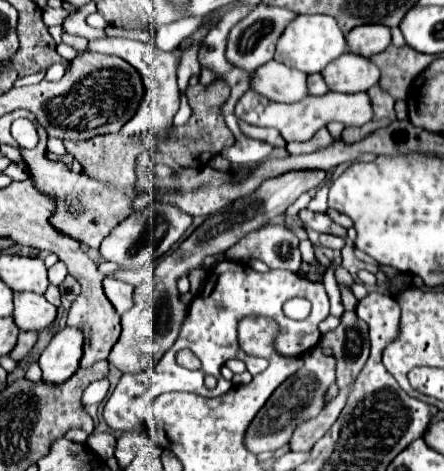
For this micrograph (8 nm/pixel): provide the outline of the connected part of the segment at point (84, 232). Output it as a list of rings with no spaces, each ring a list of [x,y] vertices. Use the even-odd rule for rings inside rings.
[[[37,128],[37,130],[39,130],[39,144],[33,150],[21,150],[21,154],[27,162],[29,174],[33,176],[35,184],[43,192],[53,194],[59,200],[59,208],[55,216],[51,216],[51,224],[59,228],[59,232],[73,236],[81,244],[87,244],[89,248],[99,248],[101,240],[117,226],[117,222],[125,220],[133,212],[131,210],[133,200],[127,198],[123,192],[107,190],[101,182],[91,180],[89,176],[83,176],[81,172],[79,174],[71,172],[63,162],[51,162],[45,150],[47,134],[43,132],[43,128]]]

